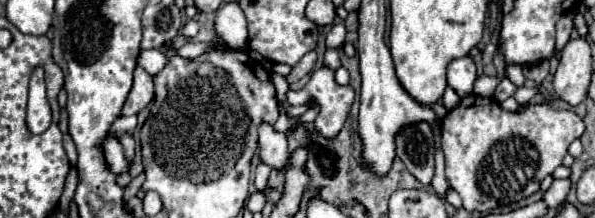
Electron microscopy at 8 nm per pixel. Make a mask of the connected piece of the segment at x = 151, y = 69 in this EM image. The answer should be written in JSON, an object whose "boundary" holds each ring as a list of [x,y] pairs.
{"boundary":[[[143,50],[141,54],[139,54],[139,66],[141,68],[145,68],[151,76],[153,74],[157,74],[163,66],[165,66],[165,62],[167,62],[167,58],[165,58],[165,54],[161,52],[161,50]]]}

